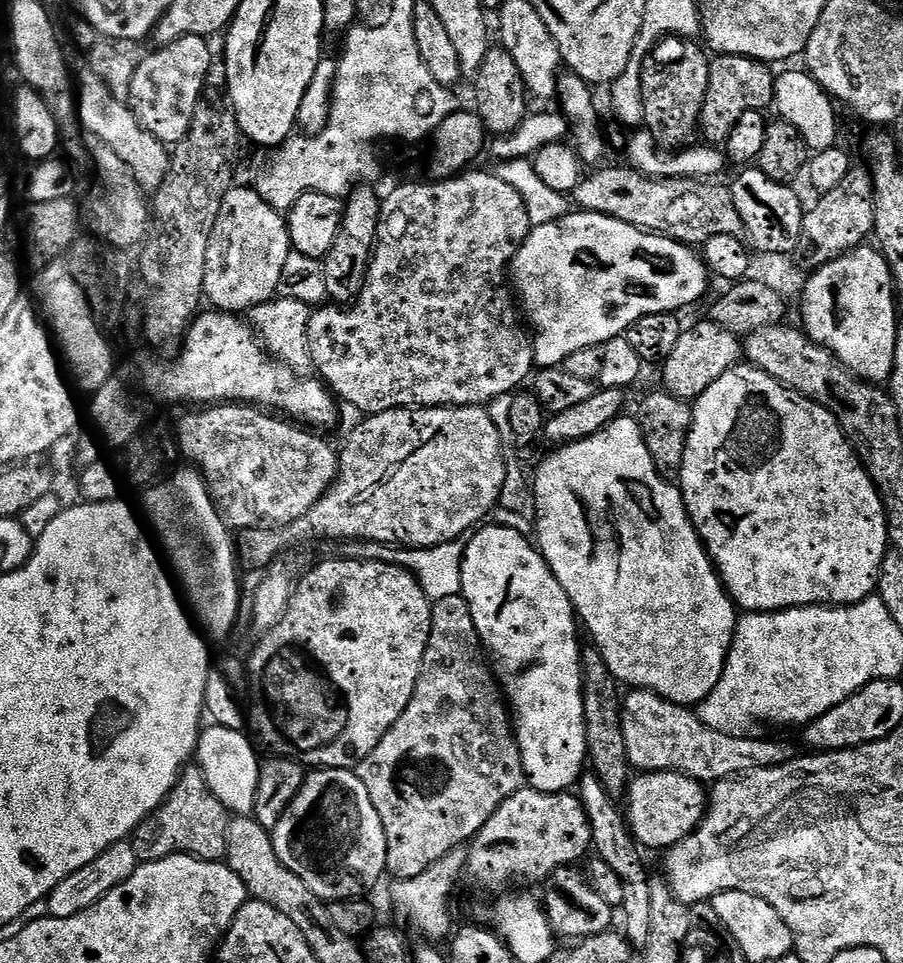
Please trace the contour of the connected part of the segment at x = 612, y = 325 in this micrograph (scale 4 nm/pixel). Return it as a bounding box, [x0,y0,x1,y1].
[510,210,710,369]

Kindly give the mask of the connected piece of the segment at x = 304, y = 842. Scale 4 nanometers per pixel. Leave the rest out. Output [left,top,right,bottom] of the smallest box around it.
[271,768,388,902]

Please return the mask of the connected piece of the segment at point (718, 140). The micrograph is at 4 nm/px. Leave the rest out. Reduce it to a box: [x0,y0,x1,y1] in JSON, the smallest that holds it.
[699,56,777,146]

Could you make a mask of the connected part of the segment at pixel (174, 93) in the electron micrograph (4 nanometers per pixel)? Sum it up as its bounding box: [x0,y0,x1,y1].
[130,36,212,146]

